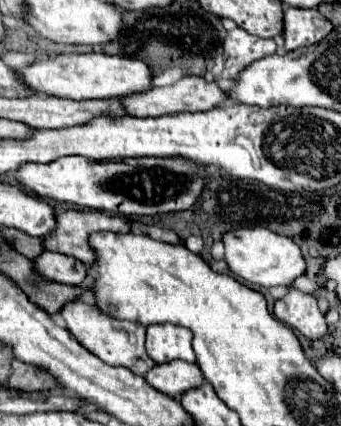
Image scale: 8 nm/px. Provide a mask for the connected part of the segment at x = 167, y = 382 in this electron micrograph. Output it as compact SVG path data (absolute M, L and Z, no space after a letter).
M181 360L157 364L145 376L147 376L145 380L153 388L157 388L163 394L171 394L173 398L179 398L185 390L195 388L203 382L203 374L201 374L199 366L181 362Z

